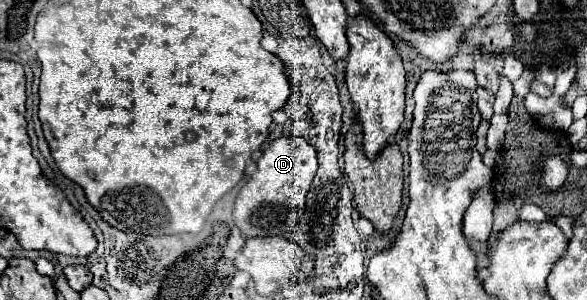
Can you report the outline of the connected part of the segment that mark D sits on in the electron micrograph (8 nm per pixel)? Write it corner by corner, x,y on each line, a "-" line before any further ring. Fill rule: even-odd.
280,137
270,143
256,163
256,171
240,189
234,203
234,223
244,237
286,235
292,231
306,207
306,193
318,169
316,149
304,137
-
262,221
262,233
260,233

